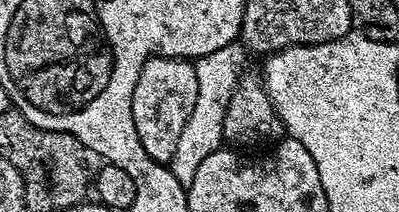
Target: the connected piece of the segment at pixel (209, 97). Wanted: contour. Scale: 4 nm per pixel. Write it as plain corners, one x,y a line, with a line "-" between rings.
234,44
196,59
195,76
199,76
199,96
195,96
195,108
187,120
187,128
183,128
183,133
179,135
179,145
175,147
175,156
171,163
175,180
179,180
183,187
188,188
191,180
195,180
195,171
199,169
199,164
203,164
203,160
207,160
207,156
211,156
211,152
222,149
225,137
223,120
231,96
242,77
241,65
244,64
245,57
246,51
240,45

